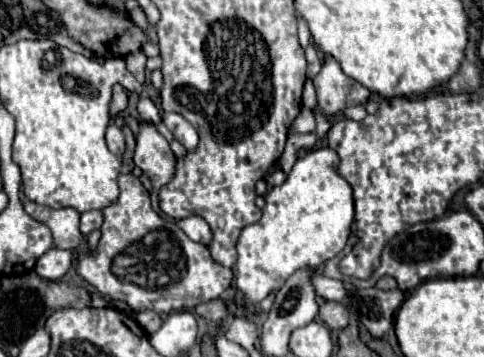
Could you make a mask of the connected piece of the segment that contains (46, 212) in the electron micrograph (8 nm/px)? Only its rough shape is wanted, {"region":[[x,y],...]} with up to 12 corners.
{"region":[[24,200],[28,216],[50,228],[56,248],[74,250],[84,242],[74,208]]}

